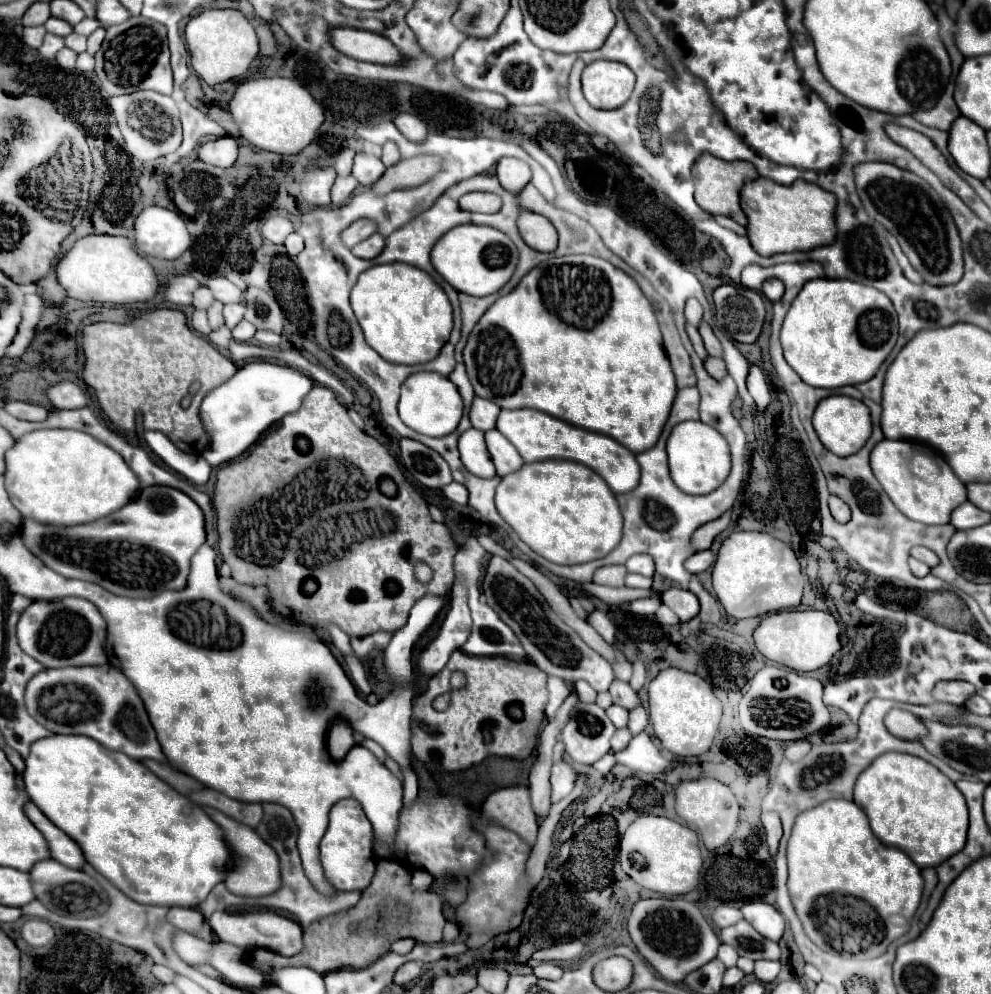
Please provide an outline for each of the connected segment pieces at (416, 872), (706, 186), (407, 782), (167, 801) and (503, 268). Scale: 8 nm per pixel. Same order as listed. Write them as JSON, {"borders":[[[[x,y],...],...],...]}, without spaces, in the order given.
{"borders":[[[[414,869],[412,871],[411,886],[413,886],[415,890],[419,890],[419,892],[423,892],[423,890],[429,890],[432,882],[432,876],[428,872],[425,872],[425,870]]],[[[701,154],[693,164],[693,182],[695,182],[695,202],[711,216],[729,216],[737,224],[745,226],[747,218],[739,206],[739,188],[747,180],[755,180],[759,174],[751,162],[725,162],[711,154]]],[[[401,768],[401,772],[403,772],[403,790],[405,790],[403,792],[403,804],[409,806],[419,792],[419,778],[411,768]]],[[[53,734],[37,740],[25,760],[23,782],[37,808],[81,846],[85,860],[139,904],[195,908],[225,878],[223,872],[231,854],[221,828],[197,804],[175,792],[143,764],[103,748],[93,738]]],[[[477,224],[455,226],[445,236],[441,236],[431,250],[431,264],[441,274],[441,278],[457,292],[465,292],[469,296],[489,296],[501,290],[503,284],[513,276],[517,258],[519,254],[515,244],[503,232]]]]}

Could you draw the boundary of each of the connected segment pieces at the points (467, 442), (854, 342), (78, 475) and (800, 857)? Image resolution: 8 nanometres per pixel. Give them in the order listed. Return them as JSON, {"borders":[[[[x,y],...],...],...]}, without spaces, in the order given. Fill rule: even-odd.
{"borders":[[[[469,428],[459,436],[459,454],[463,466],[481,478],[493,478],[495,476],[495,466],[491,462],[491,456],[487,452],[483,432]]],[[[817,278],[807,282],[793,300],[781,328],[781,346],[785,360],[801,376],[801,380],[805,380],[805,384],[817,388],[839,388],[847,384],[867,382],[885,362],[895,342],[897,342],[897,312],[891,300],[881,290],[875,290],[873,286],[865,286],[853,280]]],[[[33,430],[5,452],[5,488],[23,518],[75,526],[99,520],[125,506],[139,492],[139,480],[125,460],[79,430]]],[[[827,800],[797,816],[787,842],[787,866],[789,896],[809,938],[817,936],[811,908],[819,896],[843,894],[873,906],[873,912],[877,912],[881,924],[885,924],[885,940],[881,940],[877,948],[869,948],[869,958],[875,958],[877,952],[883,954],[889,942],[909,930],[909,922],[921,900],[923,878],[919,866],[899,848],[881,844],[871,832],[865,812],[849,800]],[[823,886],[829,886],[827,892]]]]}

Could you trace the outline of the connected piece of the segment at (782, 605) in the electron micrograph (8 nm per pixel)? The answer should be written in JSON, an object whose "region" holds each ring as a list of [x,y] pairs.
{"region":[[[731,532],[713,564],[713,590],[729,616],[749,618],[799,606],[805,578],[789,544],[765,532]]]}

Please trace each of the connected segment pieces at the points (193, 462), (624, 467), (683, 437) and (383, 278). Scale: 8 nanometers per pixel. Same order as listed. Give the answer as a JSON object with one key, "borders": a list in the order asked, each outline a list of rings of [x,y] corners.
{"borders":[[[[145,432],[147,446],[177,474],[187,478],[191,484],[205,484],[211,474],[211,466],[199,456],[191,452],[179,450],[165,434],[161,432]]],[[[533,408],[501,410],[495,428],[505,438],[509,438],[511,444],[515,444],[517,452],[521,454],[521,458],[525,462],[539,462],[539,460],[549,460],[549,458],[579,462],[579,464],[595,470],[609,484],[611,492],[615,492],[615,494],[631,492],[639,484],[639,464],[635,460],[635,454],[605,434],[581,430],[577,426],[571,426],[559,418],[553,418],[553,416],[549,416],[541,410],[533,410]]],[[[703,422],[677,424],[667,438],[667,456],[669,456],[669,470],[675,486],[687,494],[713,492],[717,486],[723,484],[731,468],[729,446],[725,444],[725,438],[715,428]]],[[[403,262],[371,266],[365,270],[355,288],[351,290],[351,308],[365,334],[365,342],[383,358],[393,364],[425,364],[437,358],[443,344],[449,340],[453,328],[453,308],[439,284],[423,270],[407,266]]]]}

